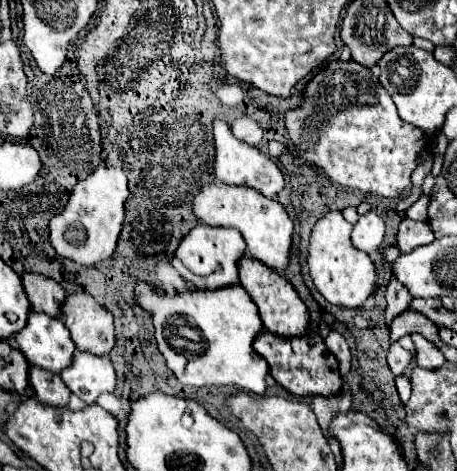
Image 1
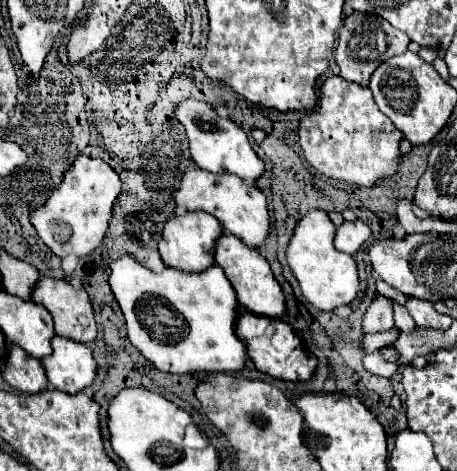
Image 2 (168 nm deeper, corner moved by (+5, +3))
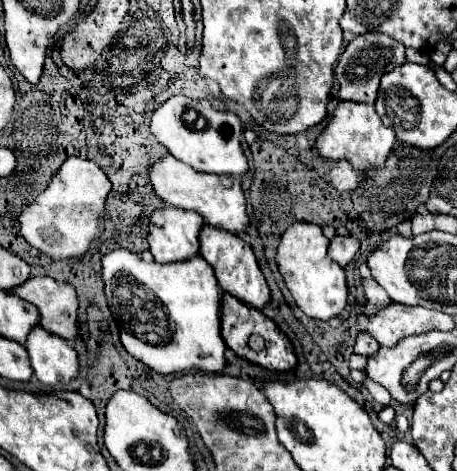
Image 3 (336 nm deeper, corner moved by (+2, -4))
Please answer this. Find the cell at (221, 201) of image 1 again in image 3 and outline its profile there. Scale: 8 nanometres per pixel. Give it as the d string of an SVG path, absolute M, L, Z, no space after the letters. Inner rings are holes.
M163 156L157 160L151 170L151 182L159 198L175 208L195 210L203 216L207 226L227 230L231 234L243 234L251 226L251 216L247 214L247 200L241 188L241 178L235 176L219 176L219 174L203 174L183 164L173 156Z

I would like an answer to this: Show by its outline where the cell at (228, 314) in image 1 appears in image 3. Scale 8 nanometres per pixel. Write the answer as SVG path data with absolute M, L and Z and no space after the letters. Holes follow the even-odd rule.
M113 250L103 256L103 280L105 296L109 308L119 324L121 342L125 350L159 374L175 372L223 372L227 366L225 360L225 342L221 338L221 288L217 284L215 272L207 260L197 256L195 260L185 260L179 264L157 264L143 262L137 254L129 250Z

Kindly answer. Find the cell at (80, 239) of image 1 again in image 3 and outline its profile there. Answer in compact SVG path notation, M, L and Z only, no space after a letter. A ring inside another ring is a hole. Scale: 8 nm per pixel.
M79 156L67 158L61 170L51 178L49 188L19 216L23 238L53 260L81 258L103 232L103 212L109 192L111 180L93 160Z

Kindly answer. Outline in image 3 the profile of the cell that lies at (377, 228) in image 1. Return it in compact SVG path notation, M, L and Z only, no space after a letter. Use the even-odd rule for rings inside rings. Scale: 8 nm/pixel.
M335 236L329 244L329 256L345 268L359 252L359 246L361 242L355 236Z

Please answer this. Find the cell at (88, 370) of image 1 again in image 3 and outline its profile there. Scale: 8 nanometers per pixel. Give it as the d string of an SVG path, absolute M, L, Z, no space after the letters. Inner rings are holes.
M41 326L33 328L25 348L39 382L57 386L69 384L79 376L79 354L73 344L63 340L61 336L49 334Z

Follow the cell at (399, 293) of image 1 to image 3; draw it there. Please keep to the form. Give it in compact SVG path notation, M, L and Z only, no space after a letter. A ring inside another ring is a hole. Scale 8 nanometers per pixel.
M359 332L357 342L355 342L355 354L371 356L375 354L375 350L379 350L379 342L375 342L375 338L369 336L369 332Z

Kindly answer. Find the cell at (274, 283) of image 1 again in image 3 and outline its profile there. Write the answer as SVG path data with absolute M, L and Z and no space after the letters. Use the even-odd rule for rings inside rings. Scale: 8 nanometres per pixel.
M203 226L201 232L201 256L213 266L215 276L219 280L219 286L223 292L239 298L241 302L245 302L247 306L255 308L255 310L263 310L269 300L271 300L271 290L267 286L267 280L255 260L255 254L251 250L251 246L235 234L223 232L219 228L211 228L211 226Z

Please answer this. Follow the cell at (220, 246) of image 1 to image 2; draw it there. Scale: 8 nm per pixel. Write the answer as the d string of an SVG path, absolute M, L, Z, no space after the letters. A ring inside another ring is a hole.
M192 211L186 215L172 215L166 219L162 239L158 241L158 251L162 261L168 267L188 271L188 273L198 273L214 265L214 243L222 235L222 225L218 223L216 217L204 213L204 211Z

